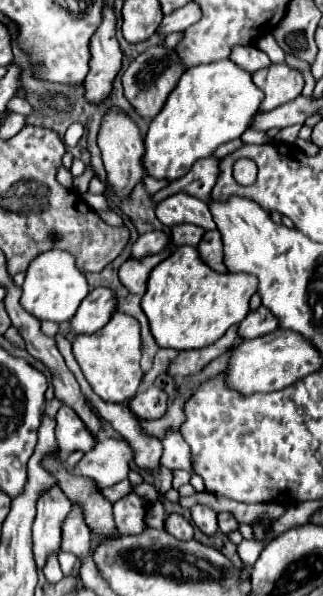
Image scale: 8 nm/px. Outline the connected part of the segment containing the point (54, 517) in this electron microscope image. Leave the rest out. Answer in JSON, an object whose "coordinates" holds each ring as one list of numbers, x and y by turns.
{"coordinates":[[59,486,45,492,37,502,37,516,33,522,33,554,35,564,41,570,47,558,61,548,61,526,71,512,73,502,63,494]]}

